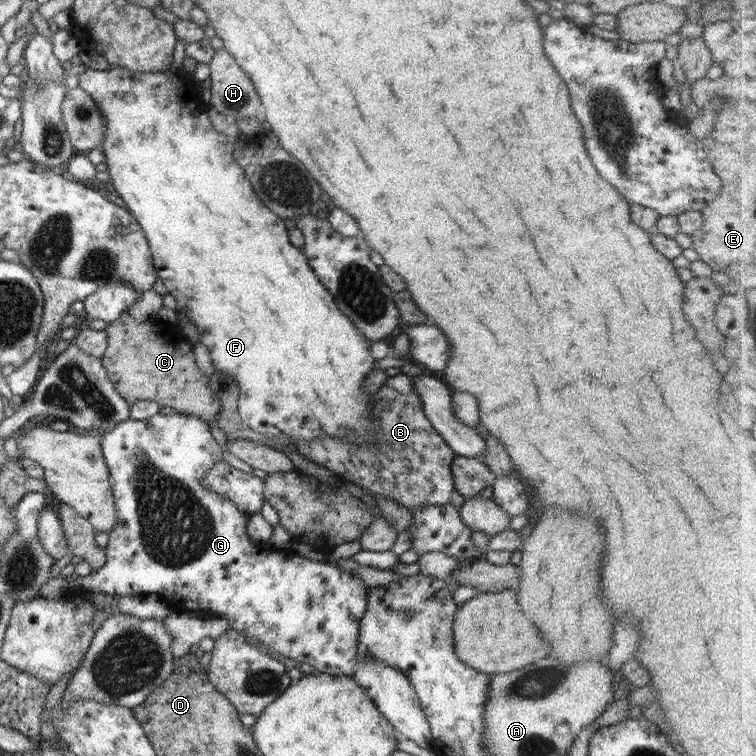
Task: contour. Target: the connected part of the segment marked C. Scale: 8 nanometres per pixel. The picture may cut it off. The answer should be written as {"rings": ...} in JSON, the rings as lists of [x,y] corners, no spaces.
{"rings":[[[129,308],[104,330],[107,349],[101,357],[108,378],[129,402],[149,400],[161,407],[170,406],[174,412],[197,416],[213,423],[221,411],[221,402],[211,392],[209,377],[196,365],[192,345],[186,342],[178,324],[152,317],[138,322],[130,316]]]}

